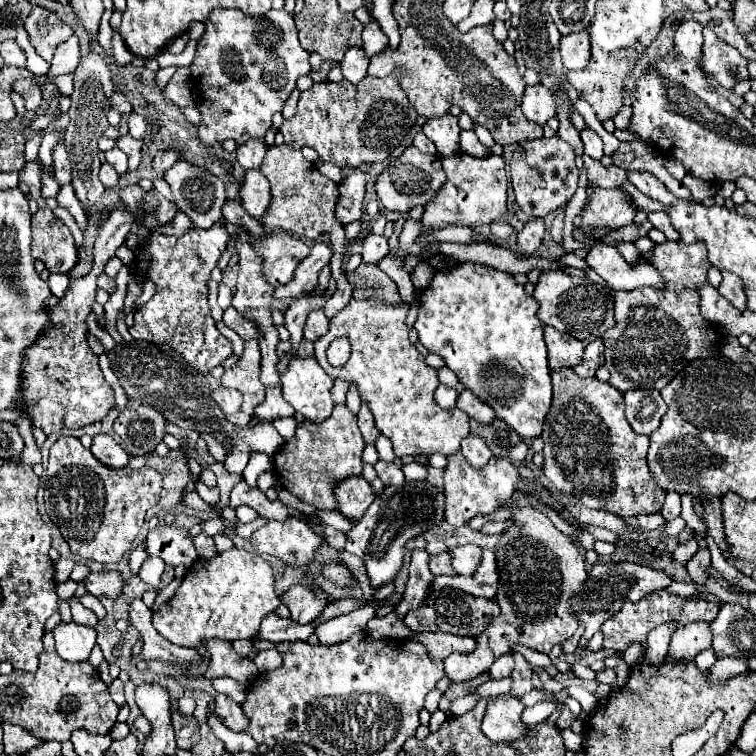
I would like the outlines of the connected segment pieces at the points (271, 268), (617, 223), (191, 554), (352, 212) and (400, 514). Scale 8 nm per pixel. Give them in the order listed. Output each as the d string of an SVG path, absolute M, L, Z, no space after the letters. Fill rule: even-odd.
M273 233L269 237L253 239L253 249L261 253L263 261L263 277L269 285L281 287L293 279L297 265L309 255L307 243L295 239L287 233Z
M587 189L585 215L581 223L581 233L587 233L587 227L611 227L619 229L623 225L633 223L637 215L637 207L633 205L633 197L623 189Z
M163 525L159 529L151 529L147 539L147 553L161 557L167 565L191 567L197 559L197 551L189 529L177 525Z
M369 163L359 165L355 171L347 175L347 179L341 181L339 185L339 203L335 217L339 223L347 225L357 219L361 219L361 207L365 199L365 189L367 189L367 177L369 177Z
M405 481L401 487L385 487L385 491L371 503L367 513L357 521L357 525L347 533L349 541L345 551L359 555L365 561L371 589L381 589L383 585L395 581L403 567L405 545L417 539L431 527L445 521L445 493L431 485L429 481Z

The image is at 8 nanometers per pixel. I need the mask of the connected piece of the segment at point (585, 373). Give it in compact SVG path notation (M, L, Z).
M595 339L591 341L587 347L585 347L585 355L583 355L583 361L579 365L575 365L575 373L579 377L591 377L595 375L595 371L603 365L605 357L603 357L603 351L605 351L605 345L601 339Z

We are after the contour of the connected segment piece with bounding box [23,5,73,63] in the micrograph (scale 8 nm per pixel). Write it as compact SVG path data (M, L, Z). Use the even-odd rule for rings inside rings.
M33 5L23 27L29 33L33 47L47 63L51 61L55 47L73 35L73 29L69 25L65 25L55 13L39 5Z

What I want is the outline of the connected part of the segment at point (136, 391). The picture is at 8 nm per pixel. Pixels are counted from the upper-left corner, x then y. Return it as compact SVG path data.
M121 341L115 343L111 351L107 351L111 369L119 377L125 393L129 399L137 399L143 405L149 405L157 409L167 421L175 423L181 429L197 429L213 435L227 451L227 457L223 461L225 469L231 475L241 475L251 451L261 451L273 457L277 453L277 447L285 443L285 439L277 433L273 425L255 425L255 427L239 427L225 419L223 411L217 407L217 403L211 399L211 389L207 379L191 369L183 361L183 357L173 351L169 345L157 345L147 341Z

